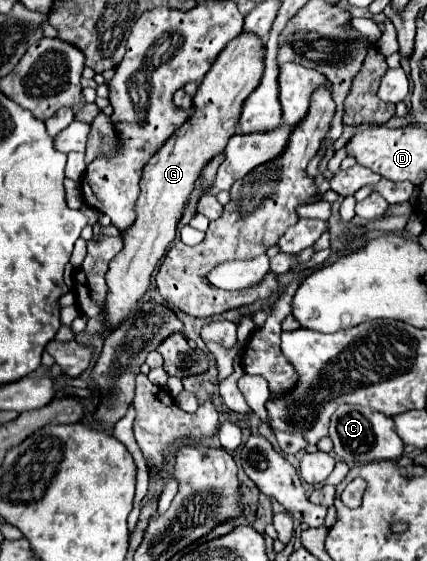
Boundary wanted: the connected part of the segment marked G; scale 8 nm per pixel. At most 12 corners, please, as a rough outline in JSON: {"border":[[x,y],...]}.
{"border":[[242,33],[190,119],[144,165],[136,221],[106,273],[102,335],[142,301],[202,167],[264,71]]}

